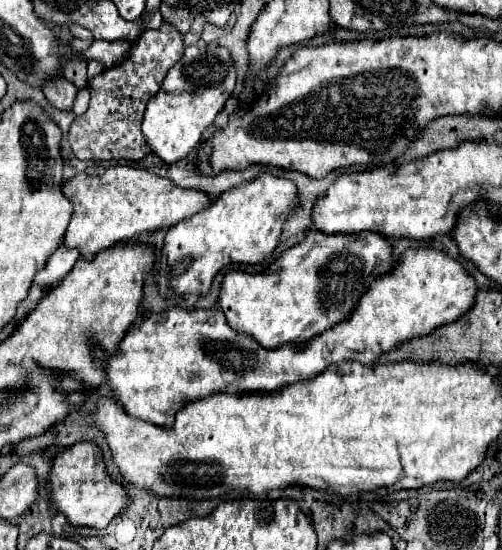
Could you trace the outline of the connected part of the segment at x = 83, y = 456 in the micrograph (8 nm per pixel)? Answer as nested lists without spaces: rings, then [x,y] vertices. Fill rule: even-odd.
[[[76,443],[66,447],[52,459],[52,469],[46,479],[46,491],[56,513],[66,515],[74,527],[104,529],[126,505],[128,495],[120,483],[114,483],[102,463],[102,453],[94,443]]]

